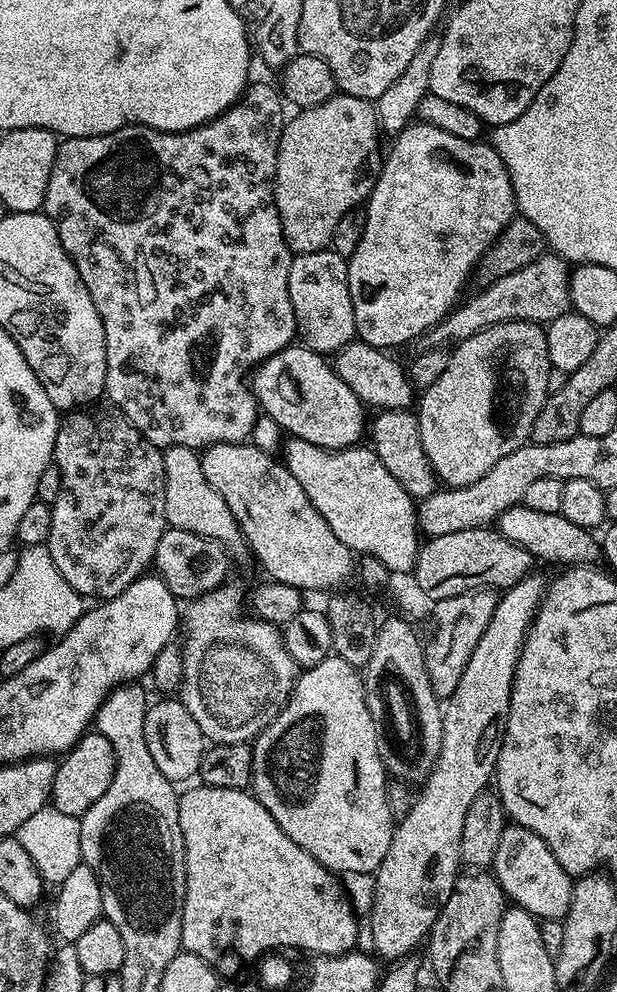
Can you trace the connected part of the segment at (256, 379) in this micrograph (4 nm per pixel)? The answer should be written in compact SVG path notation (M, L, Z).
M289 346L266 358L250 376L256 403L289 437L333 450L359 445L366 436L366 405L324 360L321 353L303 346Z

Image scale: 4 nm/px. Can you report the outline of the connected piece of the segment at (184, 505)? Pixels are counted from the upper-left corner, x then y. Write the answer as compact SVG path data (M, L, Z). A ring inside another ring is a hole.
M170 446L163 449L164 453L164 481L166 482L166 518L173 528L190 530L199 536L207 536L210 540L217 540L219 544L233 546L240 544L242 537L240 527L230 512L230 506L206 482L206 474L202 474L201 453L195 448L186 446Z

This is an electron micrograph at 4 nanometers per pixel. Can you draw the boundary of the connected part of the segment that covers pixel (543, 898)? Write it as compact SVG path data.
M515 822L509 823L502 830L502 838L498 838L498 850L494 850L490 872L500 883L505 897L515 907L526 910L541 922L563 921L570 910L573 877L569 876L566 870L562 870L550 846L546 846L546 842L542 842L542 838L534 834L534 830L523 828Z

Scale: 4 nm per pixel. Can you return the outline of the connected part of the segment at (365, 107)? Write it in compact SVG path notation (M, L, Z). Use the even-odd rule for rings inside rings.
M343 94L334 95L318 106L299 109L295 114L297 116L294 117L293 120L291 117L291 119L285 123L284 129L282 130L282 138L278 142L278 162L276 163L276 183L274 185L276 209L280 215L280 221L282 222L282 234L286 238L286 242L293 253L323 252L332 243L334 226L338 226L338 218L342 218L342 214L346 214L346 210L350 210L351 208L359 209L361 205L367 201L368 196L374 190L376 179L380 177L382 167L382 148L380 152L382 133L380 131L380 123L376 117L376 105L373 101L354 98L353 96Z

